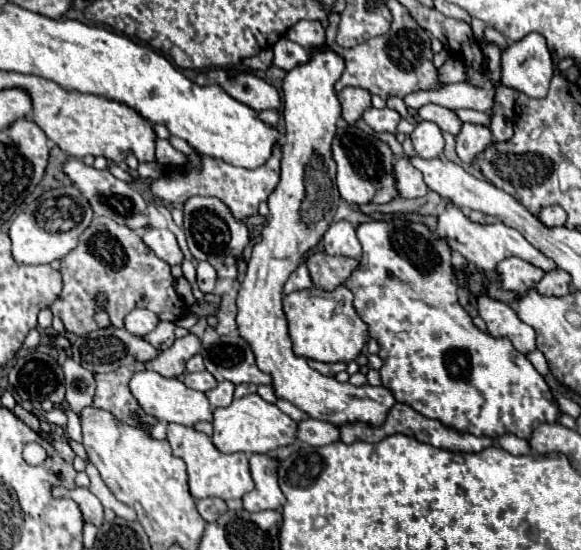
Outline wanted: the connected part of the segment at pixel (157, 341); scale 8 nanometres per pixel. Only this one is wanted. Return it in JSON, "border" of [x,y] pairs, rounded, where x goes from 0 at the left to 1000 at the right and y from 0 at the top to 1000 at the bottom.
{"border":[[[277,584],[263,602],[256,602],[253,609],[246,609],[246,616],[250,616],[253,624],[260,624],[270,638],[284,638],[284,635],[291,635],[291,631],[298,627],[298,620],[301,620],[298,598],[301,598],[298,587]]]}

